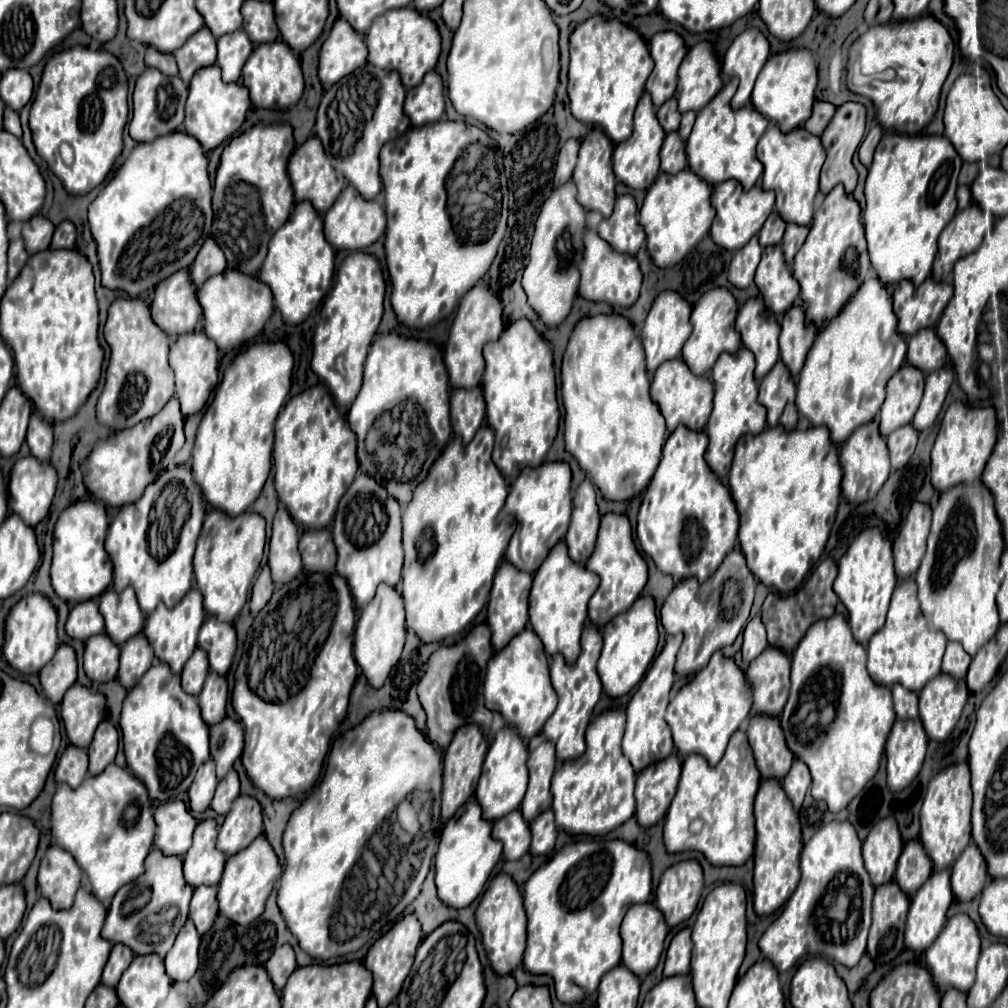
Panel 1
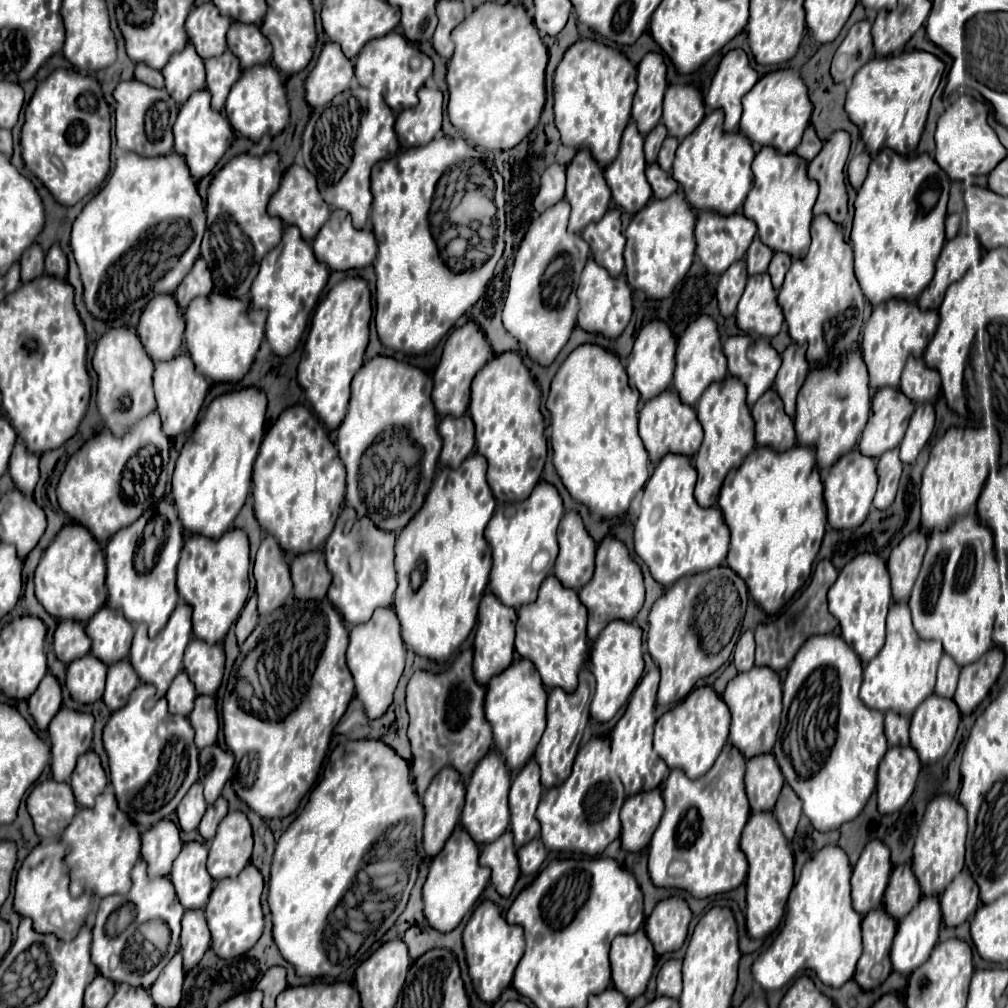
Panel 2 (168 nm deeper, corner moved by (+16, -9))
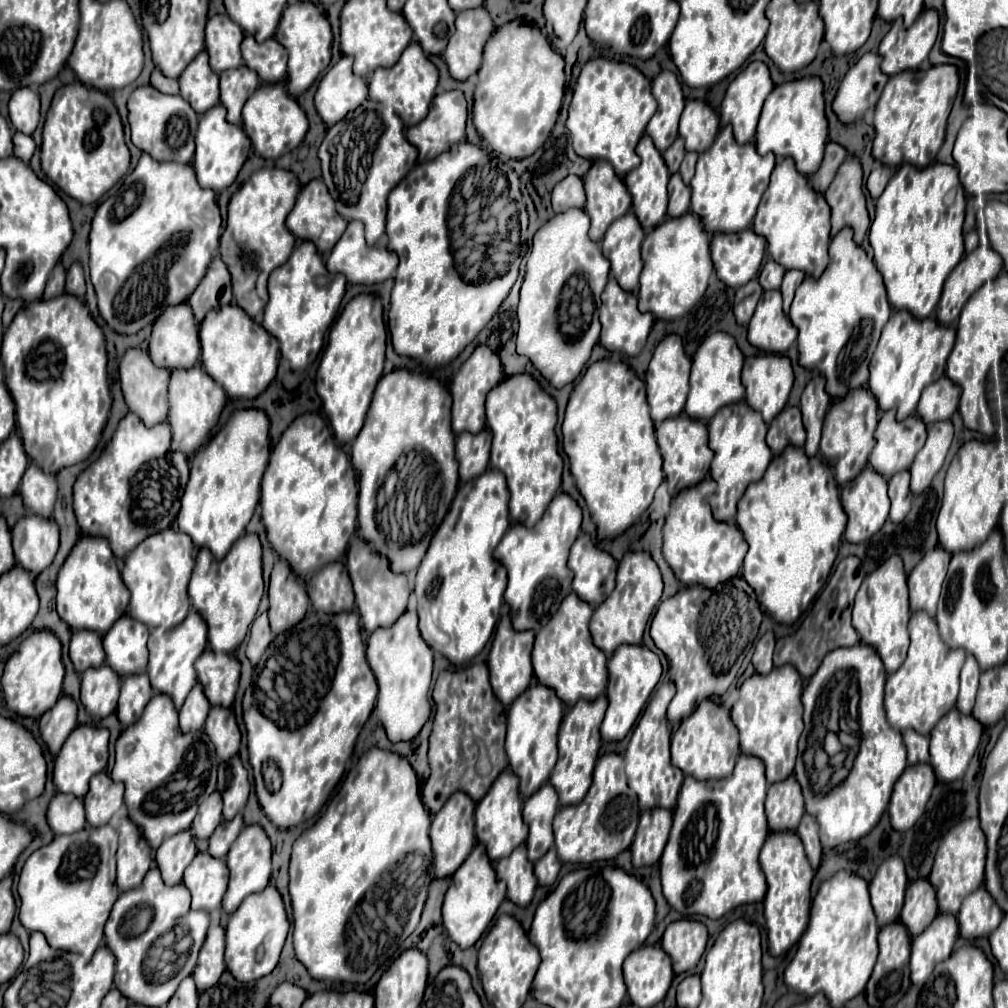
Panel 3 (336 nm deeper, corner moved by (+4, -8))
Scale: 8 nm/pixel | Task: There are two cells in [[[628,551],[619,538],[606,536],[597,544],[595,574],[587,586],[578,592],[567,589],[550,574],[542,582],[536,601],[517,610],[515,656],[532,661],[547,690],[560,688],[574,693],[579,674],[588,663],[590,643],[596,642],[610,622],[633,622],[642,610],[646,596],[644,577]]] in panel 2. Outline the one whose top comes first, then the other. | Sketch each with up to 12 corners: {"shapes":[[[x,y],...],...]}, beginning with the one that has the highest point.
{"shapes":[[[613,536],[578,591],[587,638],[633,622],[645,603],[640,565]],[[550,574],[517,610],[515,656],[574,693],[590,649],[577,591]]]}

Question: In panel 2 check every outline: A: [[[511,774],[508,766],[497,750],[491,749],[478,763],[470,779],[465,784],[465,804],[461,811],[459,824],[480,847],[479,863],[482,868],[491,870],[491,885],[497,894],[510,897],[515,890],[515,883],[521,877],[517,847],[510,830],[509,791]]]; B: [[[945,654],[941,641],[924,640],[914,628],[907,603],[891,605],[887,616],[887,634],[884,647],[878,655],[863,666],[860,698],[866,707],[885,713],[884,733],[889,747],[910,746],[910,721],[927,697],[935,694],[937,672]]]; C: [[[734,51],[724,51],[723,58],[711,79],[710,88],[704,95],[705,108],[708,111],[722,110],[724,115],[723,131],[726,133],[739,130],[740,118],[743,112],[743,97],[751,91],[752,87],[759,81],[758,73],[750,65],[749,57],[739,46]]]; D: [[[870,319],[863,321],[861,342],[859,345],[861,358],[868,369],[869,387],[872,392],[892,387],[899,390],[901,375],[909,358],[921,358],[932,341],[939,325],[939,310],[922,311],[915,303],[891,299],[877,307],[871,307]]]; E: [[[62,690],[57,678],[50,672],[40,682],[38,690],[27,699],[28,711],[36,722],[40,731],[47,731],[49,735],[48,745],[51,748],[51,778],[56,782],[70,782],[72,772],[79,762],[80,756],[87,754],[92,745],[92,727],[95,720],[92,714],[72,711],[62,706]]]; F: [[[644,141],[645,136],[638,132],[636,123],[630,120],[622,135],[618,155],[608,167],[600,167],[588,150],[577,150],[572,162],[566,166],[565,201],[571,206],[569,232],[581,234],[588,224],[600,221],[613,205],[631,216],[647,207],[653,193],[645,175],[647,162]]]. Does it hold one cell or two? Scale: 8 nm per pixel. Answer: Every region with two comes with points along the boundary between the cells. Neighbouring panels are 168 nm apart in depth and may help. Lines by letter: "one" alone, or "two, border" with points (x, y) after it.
A: two, border (509, 829), (494, 841), (480, 847)
B: two, border (885, 713), (888, 710), (893, 710), (910, 718)
C: one
D: one
E: two, border (61, 705), (51, 719), (47, 730)
F: two, border (604, 168), (603, 176), (611, 194), (612, 205)

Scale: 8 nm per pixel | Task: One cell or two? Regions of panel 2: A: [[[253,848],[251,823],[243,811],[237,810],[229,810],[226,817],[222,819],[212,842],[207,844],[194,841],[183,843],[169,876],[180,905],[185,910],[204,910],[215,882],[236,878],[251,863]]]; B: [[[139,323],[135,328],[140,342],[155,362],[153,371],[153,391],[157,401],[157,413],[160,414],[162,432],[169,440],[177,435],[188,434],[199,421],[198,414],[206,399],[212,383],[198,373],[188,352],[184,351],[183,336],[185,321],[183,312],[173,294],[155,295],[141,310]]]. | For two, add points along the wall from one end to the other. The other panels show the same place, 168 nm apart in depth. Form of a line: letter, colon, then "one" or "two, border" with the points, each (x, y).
A: two, border (208, 843), (206, 869), (215, 881)
B: two, border (183, 351), (167, 361), (155, 362)

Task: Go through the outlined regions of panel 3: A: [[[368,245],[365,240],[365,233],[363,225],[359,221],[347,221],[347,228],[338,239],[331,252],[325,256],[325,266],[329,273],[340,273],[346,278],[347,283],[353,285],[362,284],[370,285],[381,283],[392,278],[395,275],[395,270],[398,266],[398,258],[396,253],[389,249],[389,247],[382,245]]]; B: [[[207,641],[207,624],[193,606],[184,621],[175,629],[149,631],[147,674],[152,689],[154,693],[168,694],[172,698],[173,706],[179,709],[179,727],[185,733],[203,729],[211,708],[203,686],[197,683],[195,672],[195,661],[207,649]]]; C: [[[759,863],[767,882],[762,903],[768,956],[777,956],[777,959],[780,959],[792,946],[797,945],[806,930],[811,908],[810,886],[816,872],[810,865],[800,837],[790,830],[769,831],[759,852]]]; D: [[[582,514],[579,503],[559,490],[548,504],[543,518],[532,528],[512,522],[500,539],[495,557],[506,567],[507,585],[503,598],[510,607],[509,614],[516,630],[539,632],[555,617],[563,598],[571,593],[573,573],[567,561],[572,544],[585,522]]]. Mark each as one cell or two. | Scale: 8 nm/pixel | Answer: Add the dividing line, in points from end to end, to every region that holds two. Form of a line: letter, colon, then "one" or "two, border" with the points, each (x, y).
A: one
B: two, border (197, 683), (191, 688), (179, 709)
C: one
D: one

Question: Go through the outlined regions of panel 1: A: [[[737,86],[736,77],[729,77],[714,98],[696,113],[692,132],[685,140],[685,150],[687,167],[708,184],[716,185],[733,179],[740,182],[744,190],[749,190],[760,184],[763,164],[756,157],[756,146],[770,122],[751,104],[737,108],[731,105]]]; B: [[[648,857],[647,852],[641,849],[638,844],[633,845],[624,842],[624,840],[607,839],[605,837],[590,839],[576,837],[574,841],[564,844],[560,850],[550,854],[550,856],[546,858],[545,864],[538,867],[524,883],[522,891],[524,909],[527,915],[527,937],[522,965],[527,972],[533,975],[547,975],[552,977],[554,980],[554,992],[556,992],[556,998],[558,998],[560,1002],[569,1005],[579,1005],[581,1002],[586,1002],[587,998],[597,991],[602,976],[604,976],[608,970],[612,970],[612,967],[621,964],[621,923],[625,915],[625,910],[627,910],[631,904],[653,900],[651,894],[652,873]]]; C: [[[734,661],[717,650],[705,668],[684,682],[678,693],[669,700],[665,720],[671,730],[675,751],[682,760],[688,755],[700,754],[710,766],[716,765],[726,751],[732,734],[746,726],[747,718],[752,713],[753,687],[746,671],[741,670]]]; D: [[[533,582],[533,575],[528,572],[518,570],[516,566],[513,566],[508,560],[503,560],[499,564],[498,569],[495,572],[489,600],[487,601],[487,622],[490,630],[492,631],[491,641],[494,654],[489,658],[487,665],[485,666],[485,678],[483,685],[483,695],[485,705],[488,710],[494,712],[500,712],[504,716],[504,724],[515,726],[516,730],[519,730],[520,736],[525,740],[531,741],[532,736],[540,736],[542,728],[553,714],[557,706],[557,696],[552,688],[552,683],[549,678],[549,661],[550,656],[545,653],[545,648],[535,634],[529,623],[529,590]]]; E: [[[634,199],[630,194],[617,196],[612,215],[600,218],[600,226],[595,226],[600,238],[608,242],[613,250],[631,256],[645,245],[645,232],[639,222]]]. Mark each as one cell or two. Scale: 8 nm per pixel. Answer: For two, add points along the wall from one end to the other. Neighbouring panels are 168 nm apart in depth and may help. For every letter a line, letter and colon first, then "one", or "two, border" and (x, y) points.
A: one
B: one
C: one
D: two, border (527, 626), (511, 639), (495, 651)
E: one

